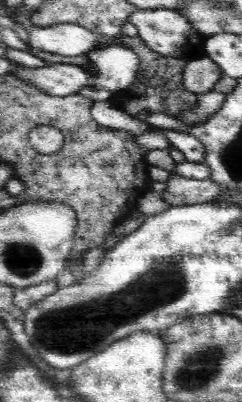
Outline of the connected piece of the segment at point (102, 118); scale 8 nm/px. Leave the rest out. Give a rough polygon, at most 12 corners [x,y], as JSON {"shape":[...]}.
{"shape":[[110,100],[93,101],[92,118],[134,135],[164,128],[130,117]]}

